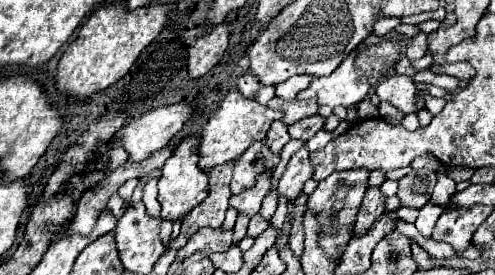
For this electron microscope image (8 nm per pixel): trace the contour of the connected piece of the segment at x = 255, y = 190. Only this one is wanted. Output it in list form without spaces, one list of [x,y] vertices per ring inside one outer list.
[[[265,172],[265,174],[257,176],[257,184],[251,190],[245,190],[237,196],[231,196],[229,206],[233,206],[239,214],[253,216],[259,212],[261,202],[265,198],[265,194],[269,192],[269,188],[271,188],[271,172]]]

